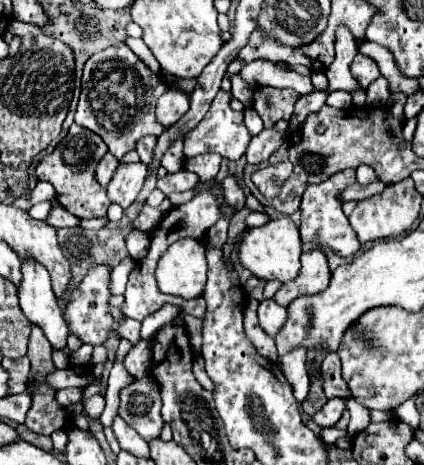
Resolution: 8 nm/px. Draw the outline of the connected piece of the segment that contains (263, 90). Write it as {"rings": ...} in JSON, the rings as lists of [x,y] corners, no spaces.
{"rings":[[[255,87],[253,91],[253,109],[263,119],[265,129],[287,131],[293,107],[299,99],[299,93],[293,89],[275,89],[275,87]]]}

